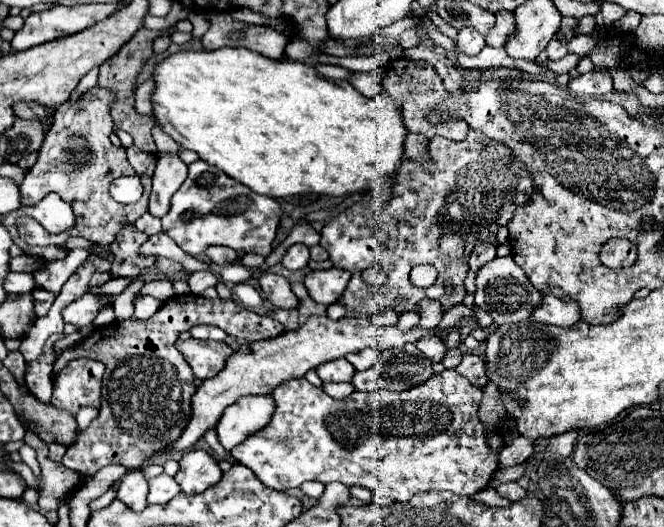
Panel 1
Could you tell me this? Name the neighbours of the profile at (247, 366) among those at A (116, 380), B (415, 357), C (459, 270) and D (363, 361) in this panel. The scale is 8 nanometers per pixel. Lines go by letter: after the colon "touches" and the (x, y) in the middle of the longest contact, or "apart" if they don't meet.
A: touches (189, 419)
B: touches (397, 346)
C: touches (359, 316)
D: touches (362, 349)

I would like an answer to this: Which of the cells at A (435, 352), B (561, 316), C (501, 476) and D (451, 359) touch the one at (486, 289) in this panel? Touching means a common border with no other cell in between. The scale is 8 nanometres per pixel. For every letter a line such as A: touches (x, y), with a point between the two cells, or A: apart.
A: apart
B: touches (534, 307)
C: apart
D: apart

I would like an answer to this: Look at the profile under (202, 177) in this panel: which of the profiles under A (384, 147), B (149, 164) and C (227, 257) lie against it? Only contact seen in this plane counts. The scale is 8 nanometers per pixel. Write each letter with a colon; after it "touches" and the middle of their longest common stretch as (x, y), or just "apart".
A: touches (236, 179)
B: apart
C: touches (222, 246)

